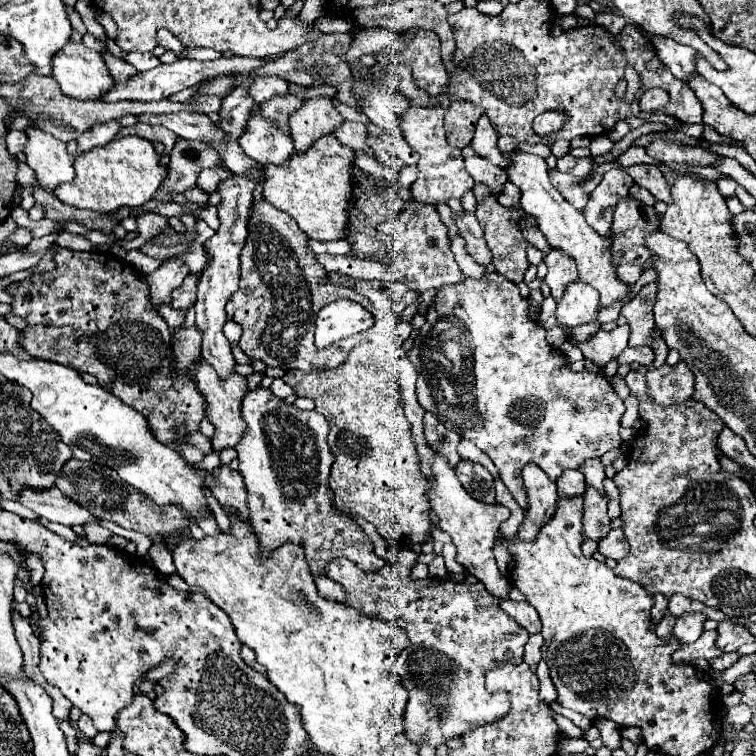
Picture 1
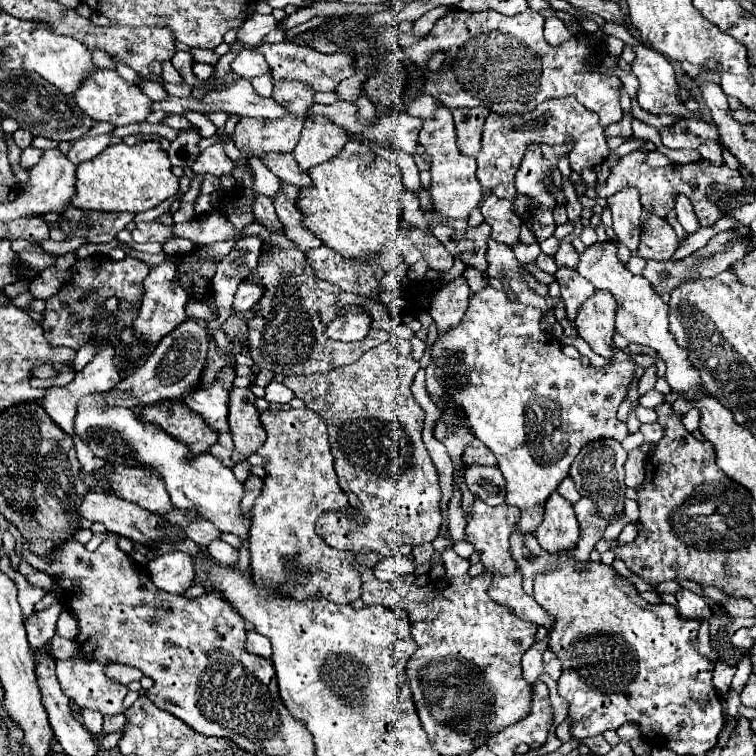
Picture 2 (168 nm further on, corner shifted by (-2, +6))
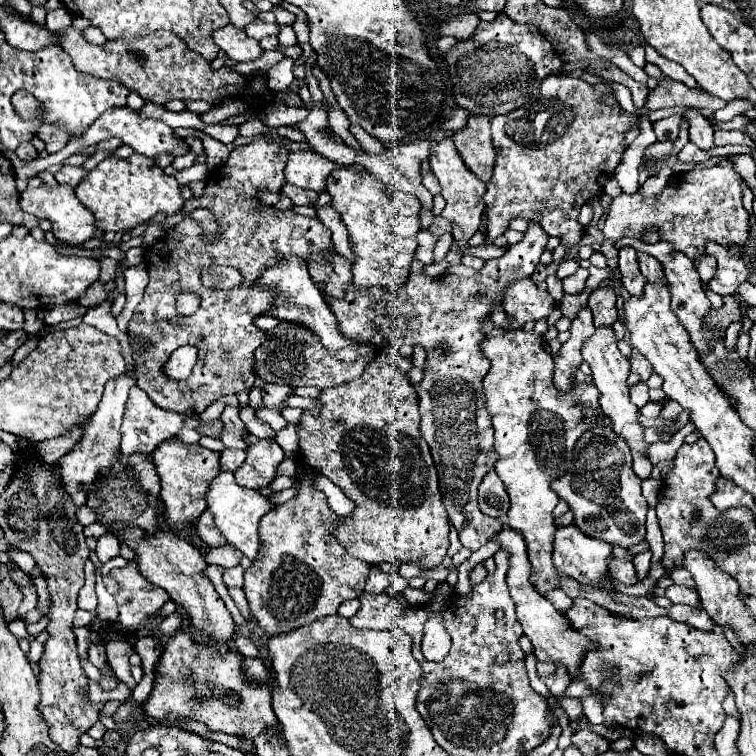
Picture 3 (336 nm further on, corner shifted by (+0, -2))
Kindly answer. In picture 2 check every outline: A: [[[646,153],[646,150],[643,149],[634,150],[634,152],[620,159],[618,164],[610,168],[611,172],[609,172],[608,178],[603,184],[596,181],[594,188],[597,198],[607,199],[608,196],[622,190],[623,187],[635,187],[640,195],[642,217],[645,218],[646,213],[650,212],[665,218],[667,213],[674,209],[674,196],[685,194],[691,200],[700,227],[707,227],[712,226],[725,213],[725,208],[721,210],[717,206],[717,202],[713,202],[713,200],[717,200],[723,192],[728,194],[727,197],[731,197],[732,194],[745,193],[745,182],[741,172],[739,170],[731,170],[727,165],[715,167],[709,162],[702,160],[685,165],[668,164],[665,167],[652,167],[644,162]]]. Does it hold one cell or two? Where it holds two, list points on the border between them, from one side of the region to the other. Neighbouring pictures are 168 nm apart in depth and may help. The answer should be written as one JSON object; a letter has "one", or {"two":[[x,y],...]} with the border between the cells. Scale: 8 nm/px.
{"A":"one"}

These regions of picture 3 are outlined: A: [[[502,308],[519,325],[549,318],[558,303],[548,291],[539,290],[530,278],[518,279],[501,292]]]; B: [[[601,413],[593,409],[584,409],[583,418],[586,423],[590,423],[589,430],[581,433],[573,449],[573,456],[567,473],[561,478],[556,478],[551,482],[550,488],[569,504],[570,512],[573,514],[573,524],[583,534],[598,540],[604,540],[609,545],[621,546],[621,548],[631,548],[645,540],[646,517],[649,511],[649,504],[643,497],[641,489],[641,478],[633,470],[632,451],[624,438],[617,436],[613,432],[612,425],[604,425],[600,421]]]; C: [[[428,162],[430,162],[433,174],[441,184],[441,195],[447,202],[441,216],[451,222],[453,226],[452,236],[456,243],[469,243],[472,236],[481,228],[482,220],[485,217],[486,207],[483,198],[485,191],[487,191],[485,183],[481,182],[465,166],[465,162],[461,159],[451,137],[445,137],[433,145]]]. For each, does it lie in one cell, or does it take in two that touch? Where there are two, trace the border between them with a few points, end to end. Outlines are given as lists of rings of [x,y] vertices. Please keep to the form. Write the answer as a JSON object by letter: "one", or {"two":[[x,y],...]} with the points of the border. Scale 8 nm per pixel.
{"A":"one","B":"one","C":"one"}

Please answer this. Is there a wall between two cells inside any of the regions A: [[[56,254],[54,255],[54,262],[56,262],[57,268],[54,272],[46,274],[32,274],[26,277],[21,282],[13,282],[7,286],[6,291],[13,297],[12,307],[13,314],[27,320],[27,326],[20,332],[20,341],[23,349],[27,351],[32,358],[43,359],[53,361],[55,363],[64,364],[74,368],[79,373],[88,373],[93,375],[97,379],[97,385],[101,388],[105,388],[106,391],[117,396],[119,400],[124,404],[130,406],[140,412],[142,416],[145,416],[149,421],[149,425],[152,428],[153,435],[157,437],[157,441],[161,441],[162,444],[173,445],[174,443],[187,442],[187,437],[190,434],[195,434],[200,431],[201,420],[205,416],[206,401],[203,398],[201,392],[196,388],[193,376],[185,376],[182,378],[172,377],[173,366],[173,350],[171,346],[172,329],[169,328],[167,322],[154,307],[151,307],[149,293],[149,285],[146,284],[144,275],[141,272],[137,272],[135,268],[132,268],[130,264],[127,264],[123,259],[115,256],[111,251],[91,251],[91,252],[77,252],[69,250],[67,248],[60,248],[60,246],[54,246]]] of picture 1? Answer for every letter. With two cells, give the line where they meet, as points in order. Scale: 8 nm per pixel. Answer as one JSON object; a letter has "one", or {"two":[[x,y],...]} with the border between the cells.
{"A":"one"}

